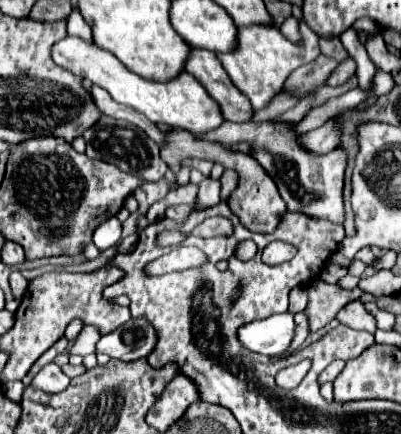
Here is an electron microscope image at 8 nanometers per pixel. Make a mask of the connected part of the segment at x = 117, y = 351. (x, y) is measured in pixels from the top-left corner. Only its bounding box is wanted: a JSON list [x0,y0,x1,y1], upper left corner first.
[96,319,156,361]

